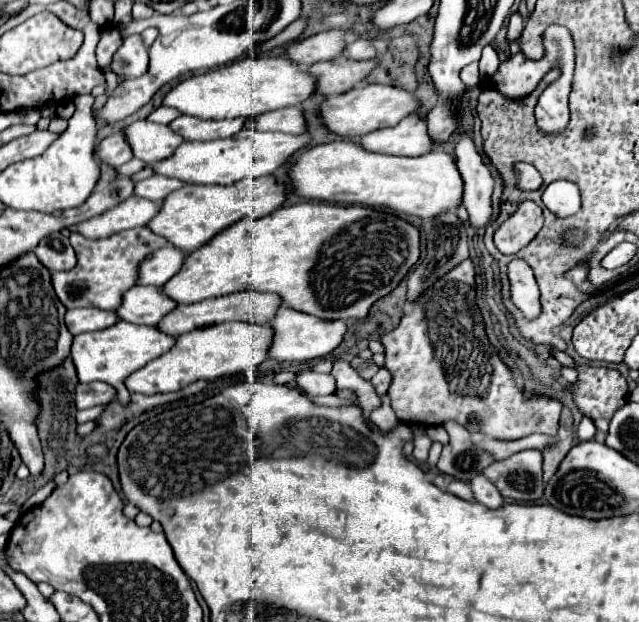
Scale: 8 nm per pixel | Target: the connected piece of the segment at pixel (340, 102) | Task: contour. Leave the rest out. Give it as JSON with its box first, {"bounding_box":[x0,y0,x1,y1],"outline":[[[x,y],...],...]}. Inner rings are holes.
{"bounding_box":[320,84,418,138],"outline":[[[368,84],[364,88],[354,88],[338,96],[328,96],[320,104],[320,118],[324,126],[340,136],[356,138],[378,128],[396,126],[402,118],[412,114],[418,108],[418,102],[412,92],[406,92],[398,86],[384,86],[384,84]]]}

